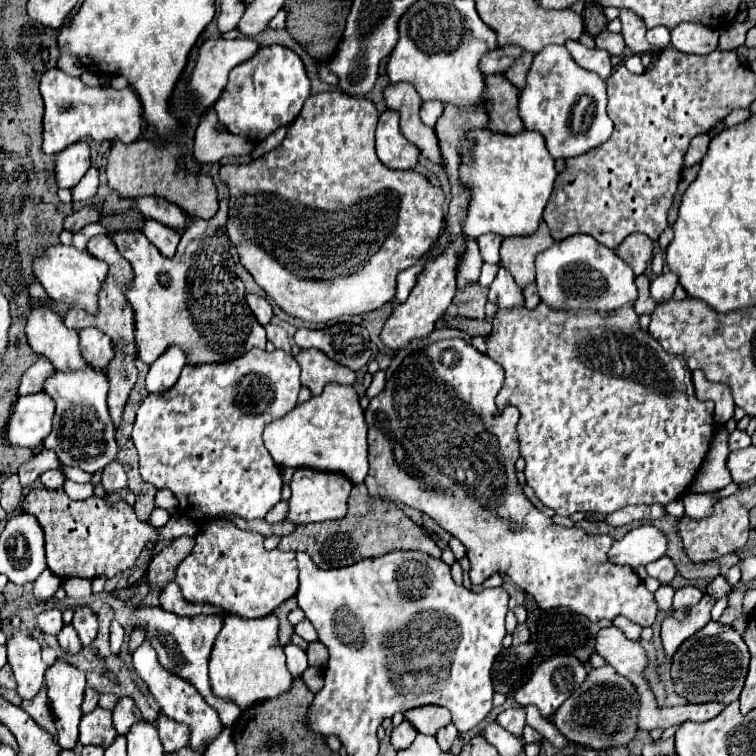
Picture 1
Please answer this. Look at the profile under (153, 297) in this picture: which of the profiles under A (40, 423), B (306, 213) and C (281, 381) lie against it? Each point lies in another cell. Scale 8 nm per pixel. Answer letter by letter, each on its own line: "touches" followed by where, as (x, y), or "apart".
A: apart
B: touches (226, 223)
C: touches (228, 360)

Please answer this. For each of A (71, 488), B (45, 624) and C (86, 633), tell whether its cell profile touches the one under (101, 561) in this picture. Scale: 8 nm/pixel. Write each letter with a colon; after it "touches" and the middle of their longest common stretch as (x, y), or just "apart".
A: touches (74, 498)
B: apart
C: apart

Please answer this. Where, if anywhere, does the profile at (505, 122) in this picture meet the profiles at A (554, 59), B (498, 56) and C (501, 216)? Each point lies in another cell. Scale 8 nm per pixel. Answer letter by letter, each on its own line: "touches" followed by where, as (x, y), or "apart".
A: touches (518, 110)
B: touches (494, 73)
C: touches (504, 132)

